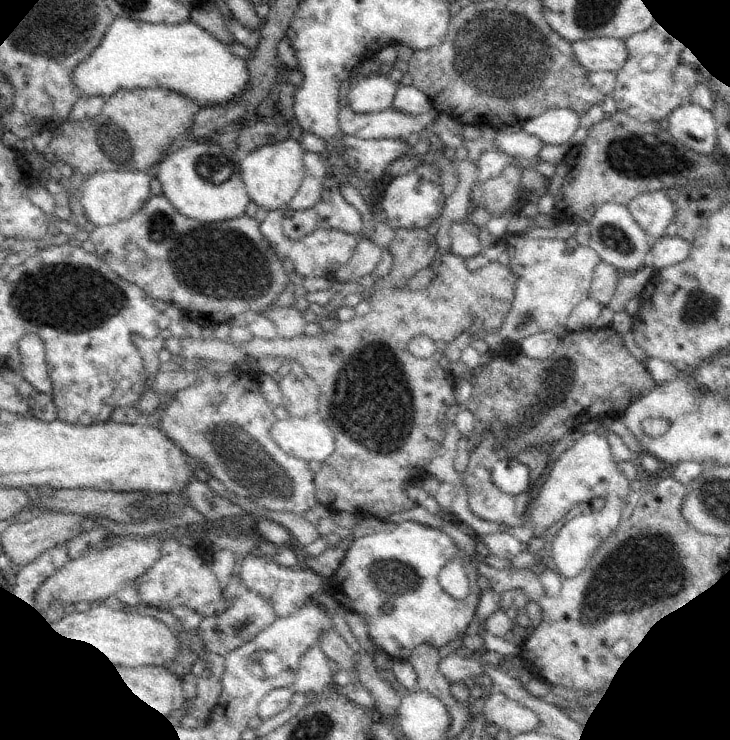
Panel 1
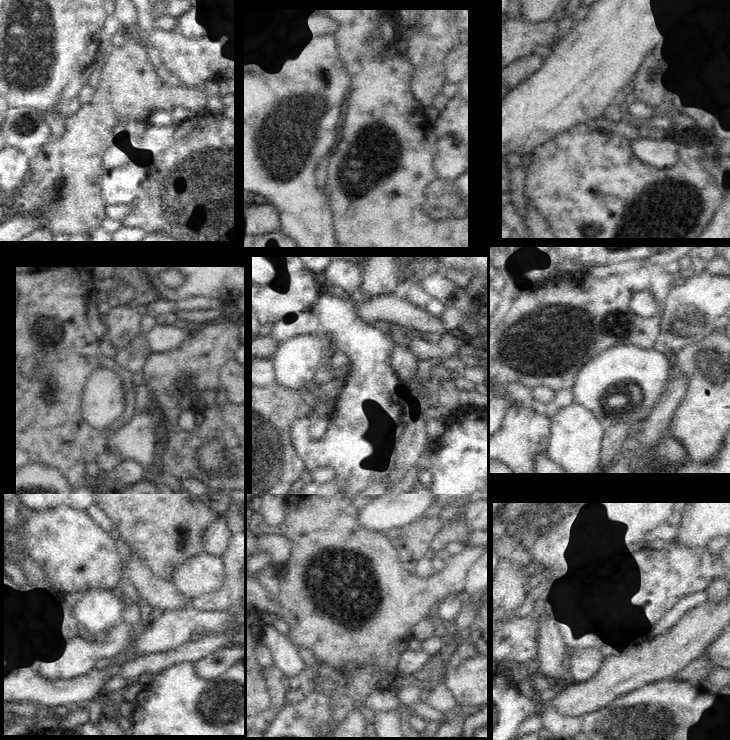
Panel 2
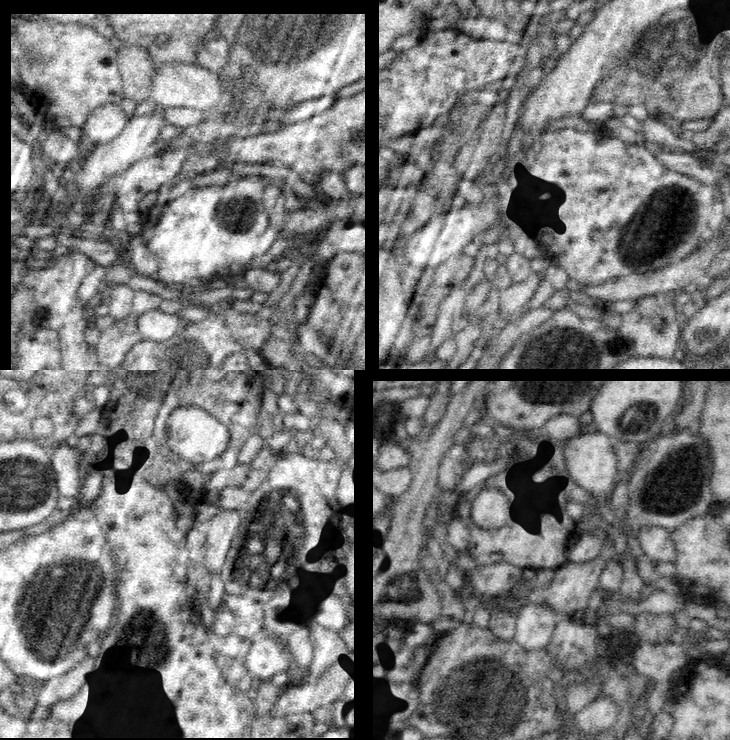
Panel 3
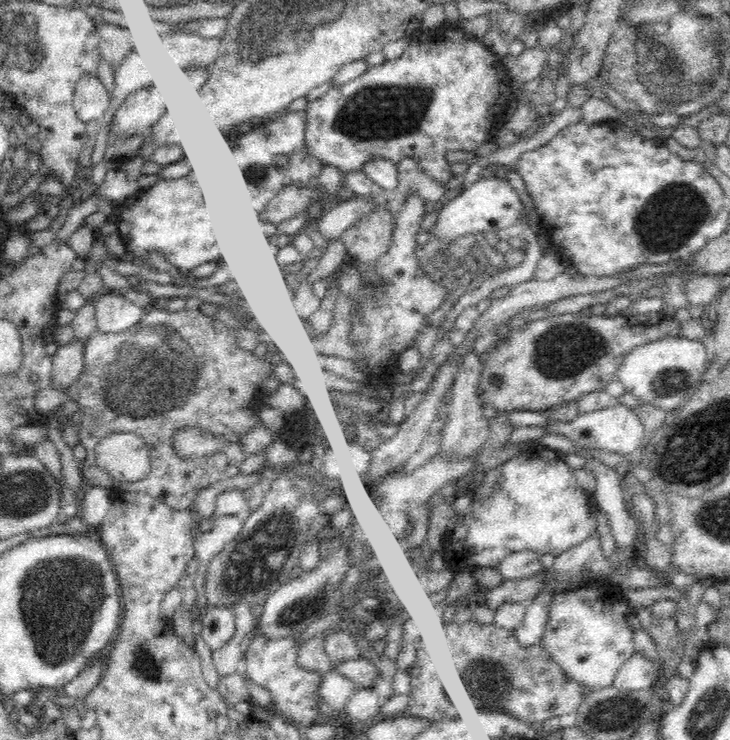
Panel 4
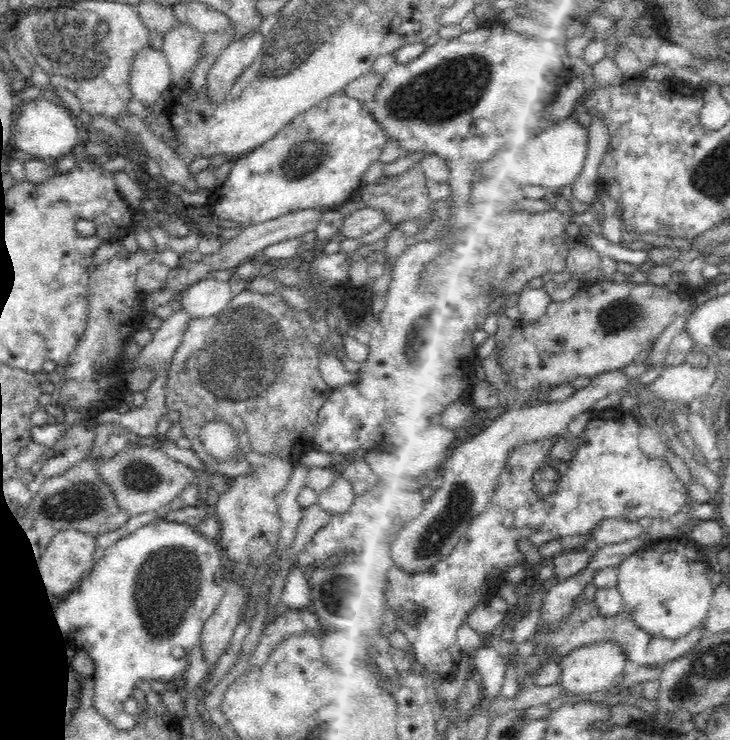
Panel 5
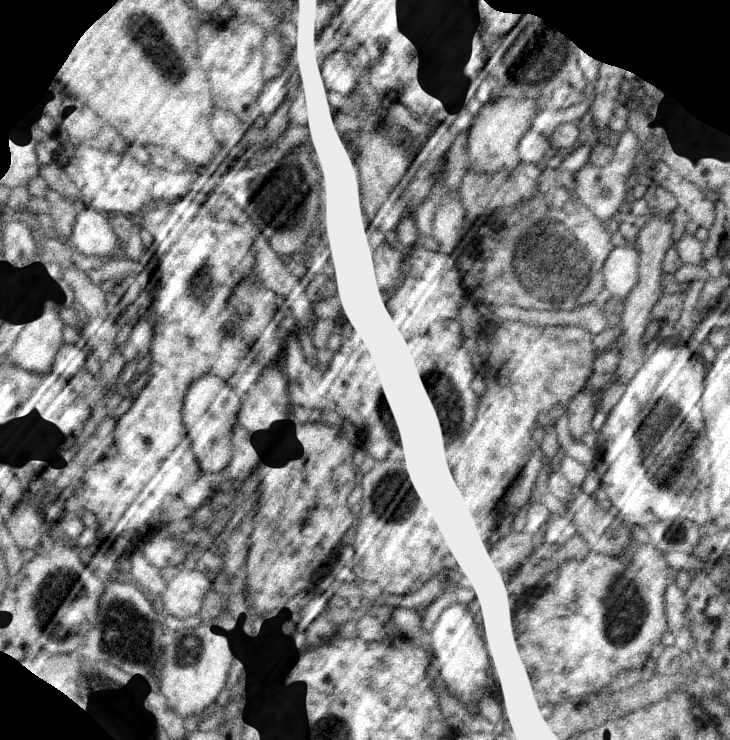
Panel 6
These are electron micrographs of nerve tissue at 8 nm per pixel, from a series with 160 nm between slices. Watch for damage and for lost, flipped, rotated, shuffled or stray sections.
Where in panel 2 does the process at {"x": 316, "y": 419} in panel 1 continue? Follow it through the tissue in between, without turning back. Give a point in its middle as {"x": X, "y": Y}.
{"x": 394, "y": 509}

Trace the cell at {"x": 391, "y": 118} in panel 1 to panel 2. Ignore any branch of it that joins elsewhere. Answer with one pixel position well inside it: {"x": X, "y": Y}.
{"x": 303, "y": 323}

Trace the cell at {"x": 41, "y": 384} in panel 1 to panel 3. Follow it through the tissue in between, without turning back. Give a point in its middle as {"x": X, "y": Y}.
{"x": 694, "y": 166}

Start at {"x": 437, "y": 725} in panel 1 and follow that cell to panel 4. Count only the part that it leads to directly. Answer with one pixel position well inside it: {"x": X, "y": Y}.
{"x": 91, "y": 100}

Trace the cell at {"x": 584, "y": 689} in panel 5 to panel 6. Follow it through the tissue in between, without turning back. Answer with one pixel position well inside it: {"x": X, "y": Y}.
{"x": 40, "y": 337}

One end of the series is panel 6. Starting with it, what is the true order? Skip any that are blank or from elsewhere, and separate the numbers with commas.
6, 5, 4, 3, 2, 1

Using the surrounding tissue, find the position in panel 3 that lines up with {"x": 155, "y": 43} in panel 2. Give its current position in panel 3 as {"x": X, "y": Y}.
{"x": 416, "y": 553}

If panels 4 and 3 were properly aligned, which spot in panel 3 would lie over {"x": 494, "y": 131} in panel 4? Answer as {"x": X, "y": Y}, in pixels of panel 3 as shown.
{"x": 500, "y": 134}

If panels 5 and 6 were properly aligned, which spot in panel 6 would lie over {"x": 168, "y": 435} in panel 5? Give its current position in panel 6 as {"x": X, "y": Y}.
{"x": 534, "y": 152}

